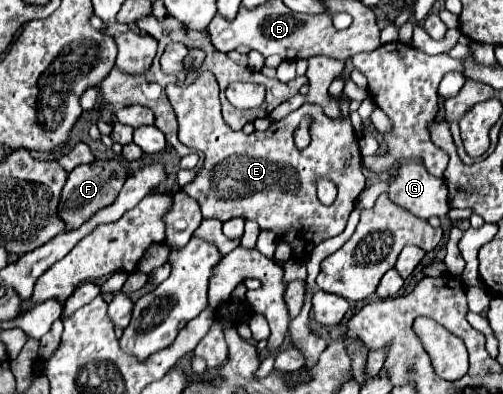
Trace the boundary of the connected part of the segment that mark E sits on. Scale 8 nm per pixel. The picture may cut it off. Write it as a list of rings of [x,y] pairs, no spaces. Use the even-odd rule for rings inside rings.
[[[201,71],[187,87],[171,83],[165,91],[177,113],[181,143],[205,153],[205,165],[197,179],[183,189],[197,199],[205,219],[217,217],[227,221],[245,217],[257,221],[261,229],[271,229],[281,235],[281,239],[291,245],[293,257],[301,261],[309,257],[315,243],[343,233],[349,213],[353,211],[359,193],[365,189],[359,143],[349,119],[349,99],[339,97],[341,119],[327,117],[321,105],[305,103],[285,119],[273,123],[265,133],[253,131],[251,135],[245,135],[243,131],[233,131],[225,125],[219,85],[211,71]],[[305,115],[313,117],[311,145],[299,151],[293,135]],[[319,177],[333,179],[339,189],[339,195],[331,205],[323,205],[317,199],[315,183]]]

